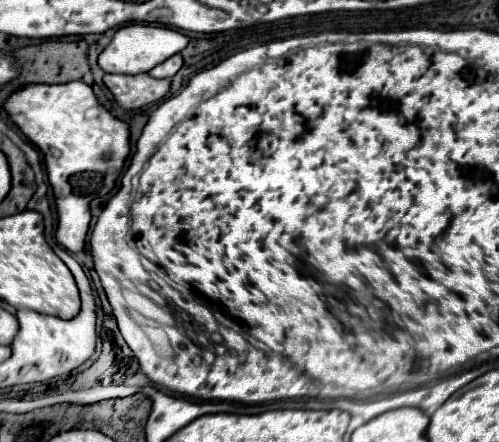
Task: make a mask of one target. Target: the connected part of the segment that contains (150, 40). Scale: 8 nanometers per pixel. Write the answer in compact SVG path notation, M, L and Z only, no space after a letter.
M133 23L127 27L121 27L111 43L101 51L99 55L99 67L105 73L121 73L121 75L137 75L137 73L147 73L151 67L159 65L161 61L169 59L171 55L181 53L189 43L189 37L169 29L169 27L153 27L153 25L141 25Z

